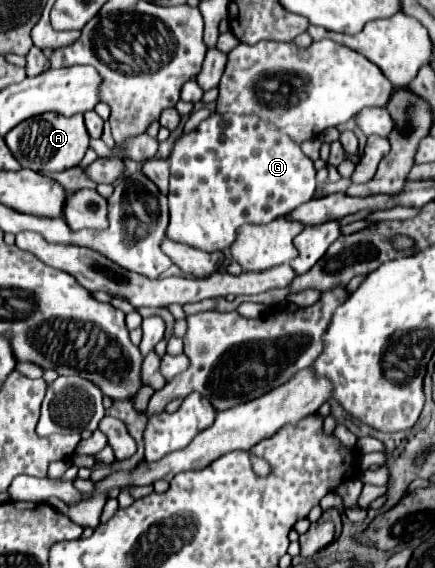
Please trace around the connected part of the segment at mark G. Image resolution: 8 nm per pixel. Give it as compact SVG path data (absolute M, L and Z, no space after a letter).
M208 116L194 132L176 140L168 162L170 224L166 228L166 236L204 252L228 250L236 238L238 226L250 222L268 224L274 218L288 216L294 208L308 202L316 190L316 170L312 160L300 150L298 144L290 144L282 132L268 128L268 124L256 116Z

